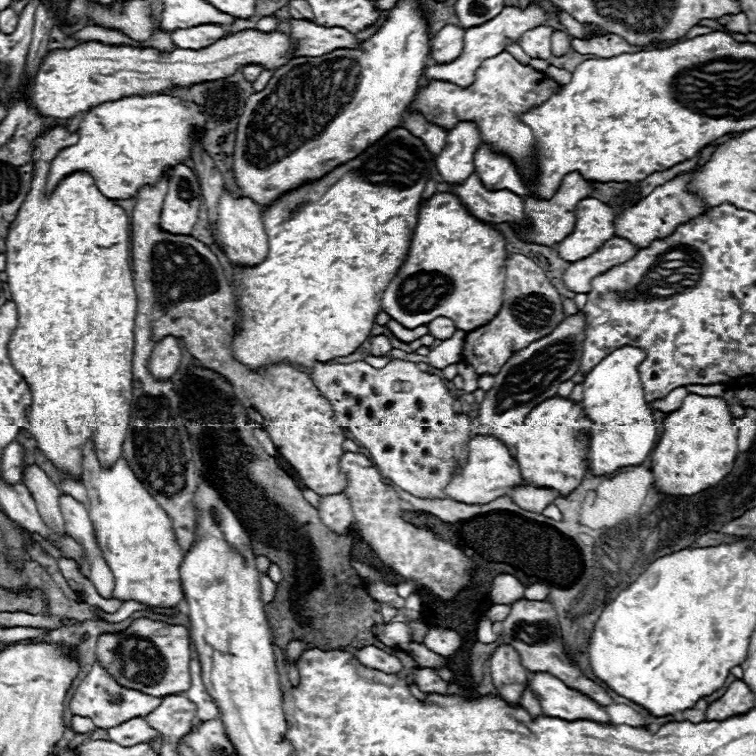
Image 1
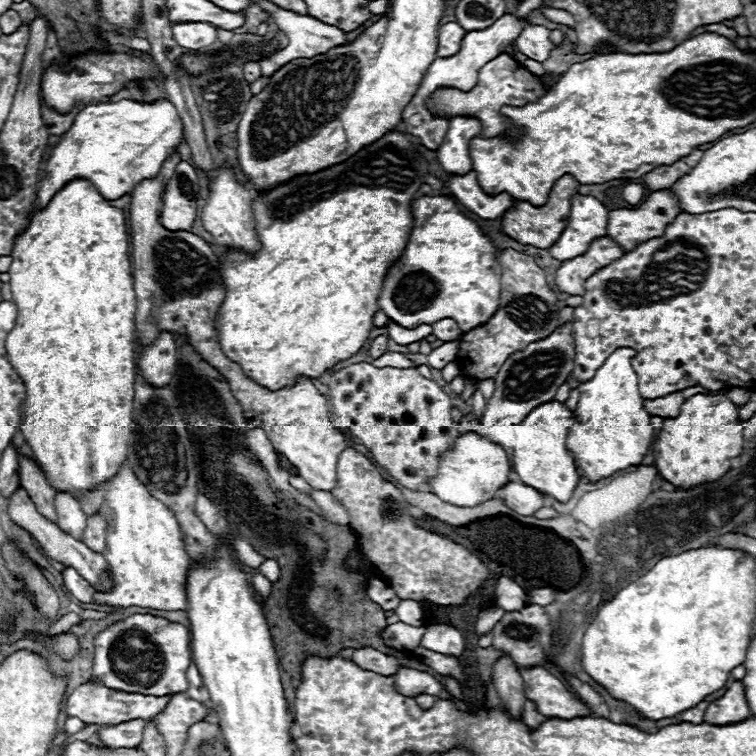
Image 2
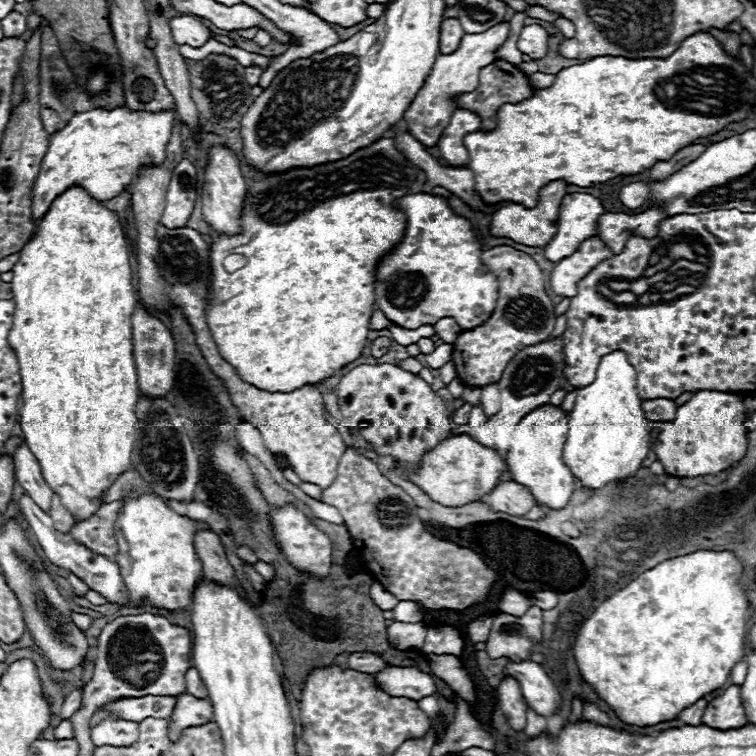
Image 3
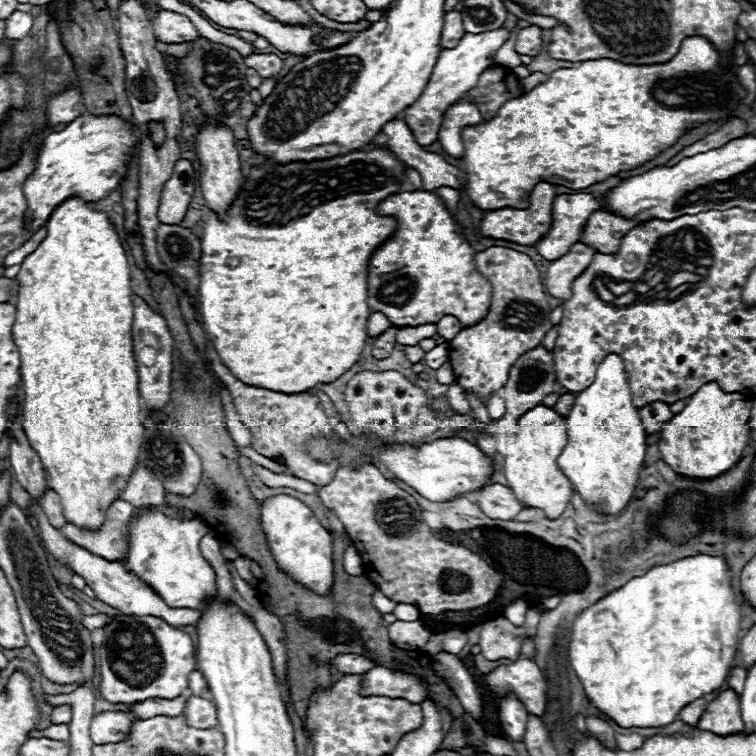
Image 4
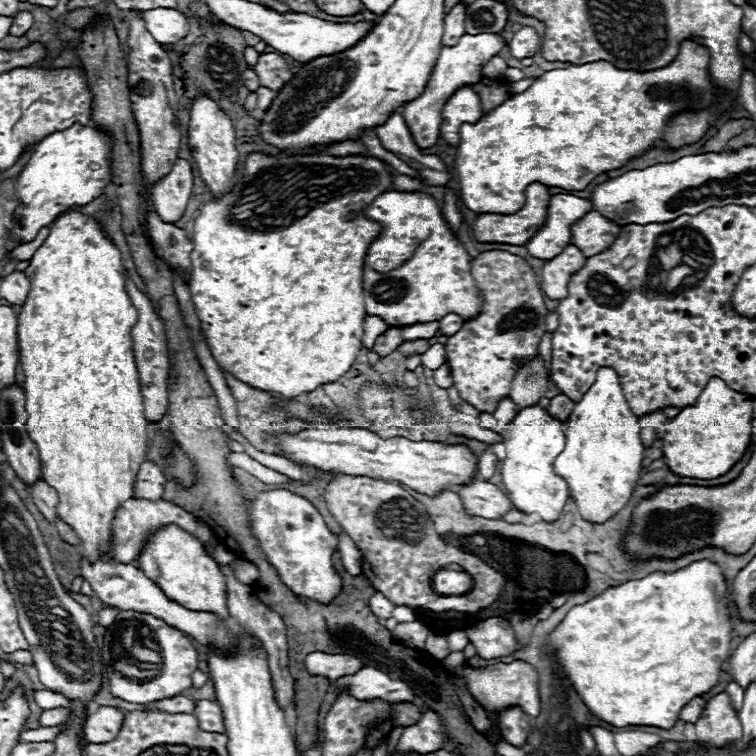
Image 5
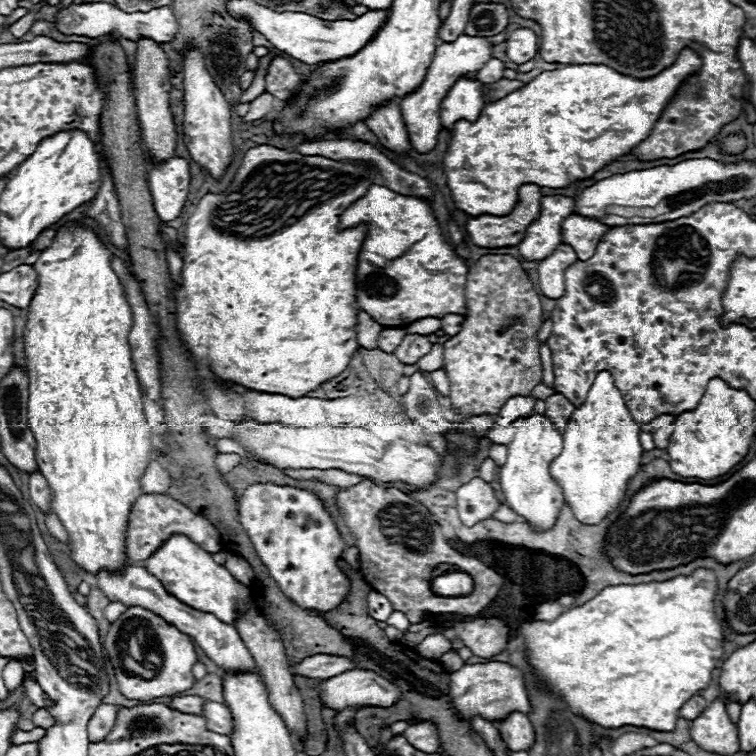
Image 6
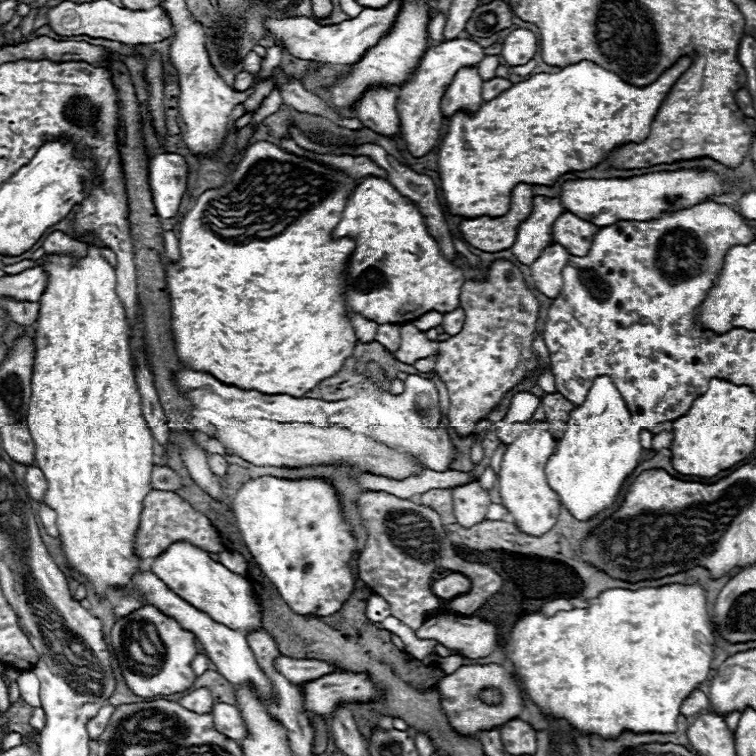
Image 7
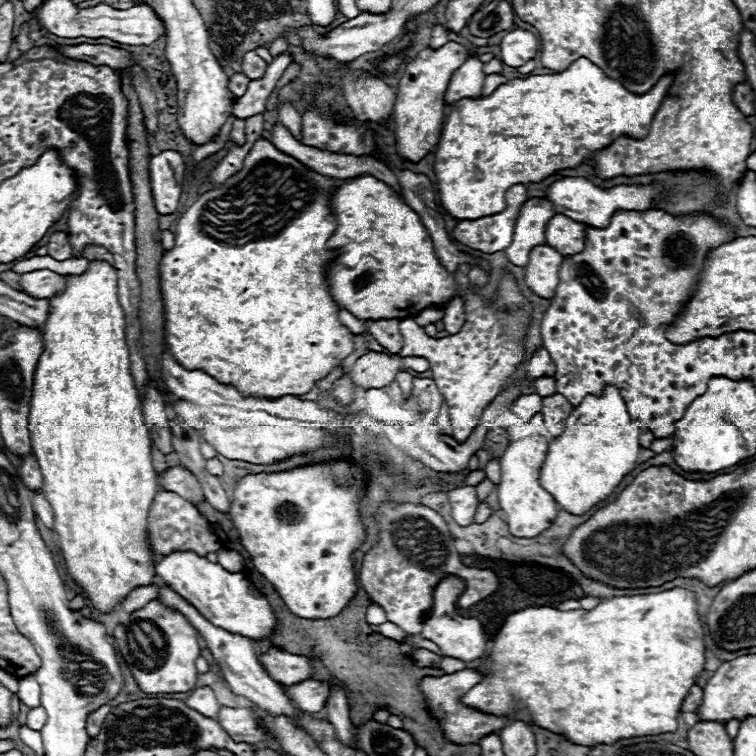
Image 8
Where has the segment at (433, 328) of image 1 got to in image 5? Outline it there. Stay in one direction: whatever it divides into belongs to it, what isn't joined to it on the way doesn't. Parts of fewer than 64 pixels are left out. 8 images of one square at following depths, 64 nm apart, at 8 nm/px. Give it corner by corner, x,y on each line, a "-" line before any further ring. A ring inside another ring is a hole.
446,314
438,322
440,322
440,332
444,336
454,336
462,328
462,324
464,324
464,320
458,314

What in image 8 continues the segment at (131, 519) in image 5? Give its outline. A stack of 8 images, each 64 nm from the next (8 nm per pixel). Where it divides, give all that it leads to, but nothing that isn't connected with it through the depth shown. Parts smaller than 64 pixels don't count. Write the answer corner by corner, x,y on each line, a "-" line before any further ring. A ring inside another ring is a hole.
158,492
148,514
148,538
154,554
172,554
176,550
192,550
198,556
220,550
218,536
214,534
210,522
184,498
174,492

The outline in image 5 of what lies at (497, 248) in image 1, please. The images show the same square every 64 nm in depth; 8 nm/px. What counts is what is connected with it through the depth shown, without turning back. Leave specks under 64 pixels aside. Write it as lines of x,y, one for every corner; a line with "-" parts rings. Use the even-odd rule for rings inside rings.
388,190
378,194
362,214
382,226
376,240
372,240
368,246
362,268
362,290
366,296
366,312
370,316
380,316
388,326
402,328
418,322
440,320
450,312
462,316
464,320
470,320
478,314
480,296
470,274
470,256
444,222
432,196
424,192

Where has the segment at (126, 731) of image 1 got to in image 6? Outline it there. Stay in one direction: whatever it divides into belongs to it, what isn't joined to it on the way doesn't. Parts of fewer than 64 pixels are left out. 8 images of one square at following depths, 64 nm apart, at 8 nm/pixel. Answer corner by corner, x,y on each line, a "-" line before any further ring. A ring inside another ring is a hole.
100,704
96,708
94,716
88,722
88,738
90,738
90,742
102,742
106,738
106,734
114,726
116,712
118,712
118,706
112,706
112,704

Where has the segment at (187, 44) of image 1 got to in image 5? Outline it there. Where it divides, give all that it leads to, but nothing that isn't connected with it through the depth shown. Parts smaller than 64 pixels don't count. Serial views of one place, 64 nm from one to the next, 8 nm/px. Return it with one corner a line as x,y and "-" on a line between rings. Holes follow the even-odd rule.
154,8
142,12
142,20
152,38
160,44
176,44
188,32
186,18
174,8

